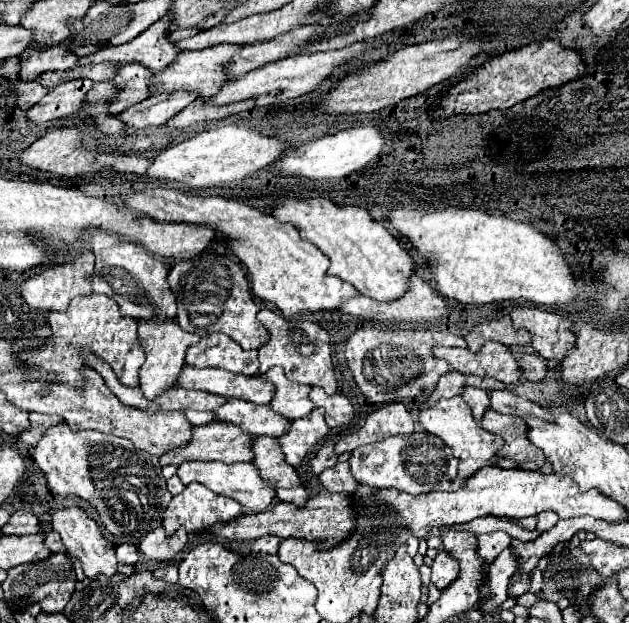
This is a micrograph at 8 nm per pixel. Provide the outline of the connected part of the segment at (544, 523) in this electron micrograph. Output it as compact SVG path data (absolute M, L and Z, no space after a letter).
M543 510L543 512L535 514L535 520L537 520L537 530L545 532L545 530L549 530L559 520L559 516L553 510Z

